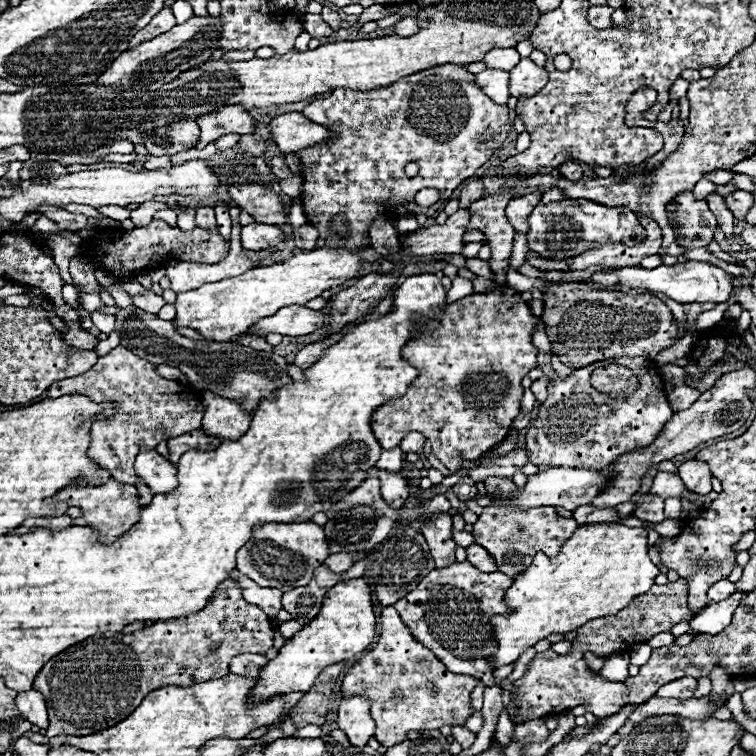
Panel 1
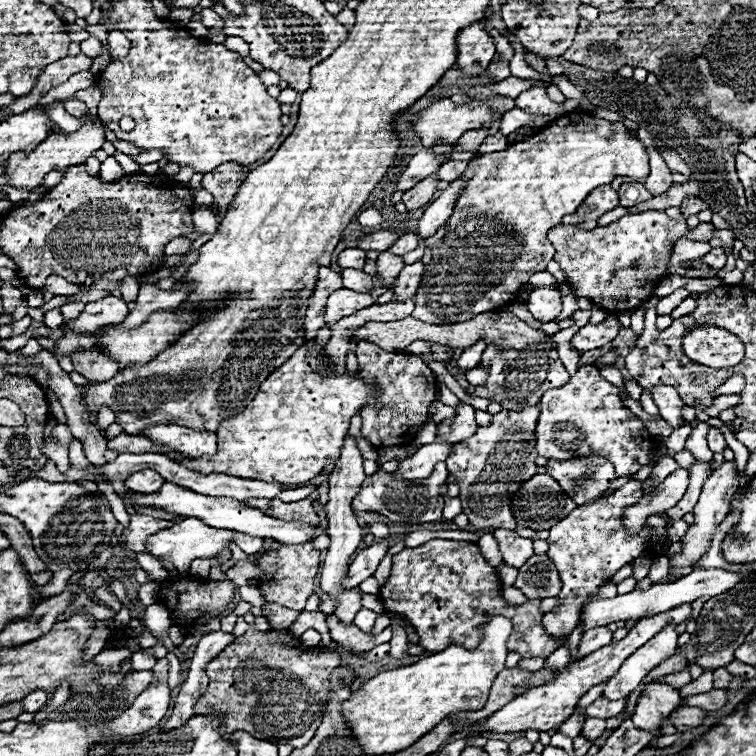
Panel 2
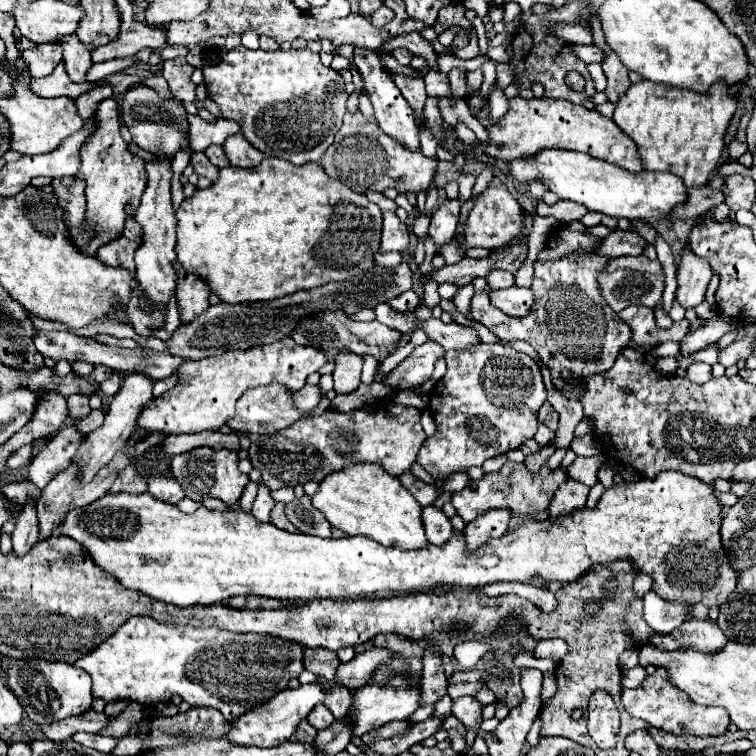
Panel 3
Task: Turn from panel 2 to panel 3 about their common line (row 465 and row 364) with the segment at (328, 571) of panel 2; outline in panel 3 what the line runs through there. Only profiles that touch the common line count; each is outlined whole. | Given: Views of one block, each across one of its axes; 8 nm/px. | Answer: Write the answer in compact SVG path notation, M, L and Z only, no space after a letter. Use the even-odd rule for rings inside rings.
M340 352L334 360L334 390L338 394L352 392L360 386L362 372L362 356L354 356L352 352Z

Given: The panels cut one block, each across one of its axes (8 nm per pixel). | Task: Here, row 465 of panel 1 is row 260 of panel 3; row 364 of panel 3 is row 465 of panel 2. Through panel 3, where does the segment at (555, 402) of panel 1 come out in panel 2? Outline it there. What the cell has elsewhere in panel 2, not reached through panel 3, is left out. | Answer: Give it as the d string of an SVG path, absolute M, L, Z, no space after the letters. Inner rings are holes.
M574 458L566 462L548 460L548 474L562 486L562 490L578 504L594 502L616 480L614 466L606 458Z

